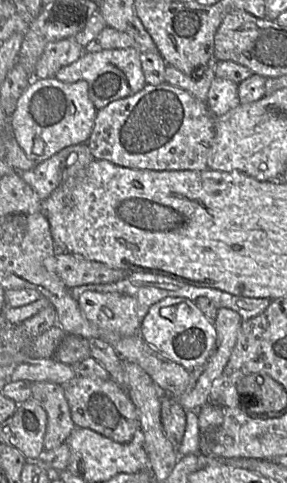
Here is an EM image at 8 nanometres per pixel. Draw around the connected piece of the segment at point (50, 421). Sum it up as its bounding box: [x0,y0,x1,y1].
[31,381,76,450]

